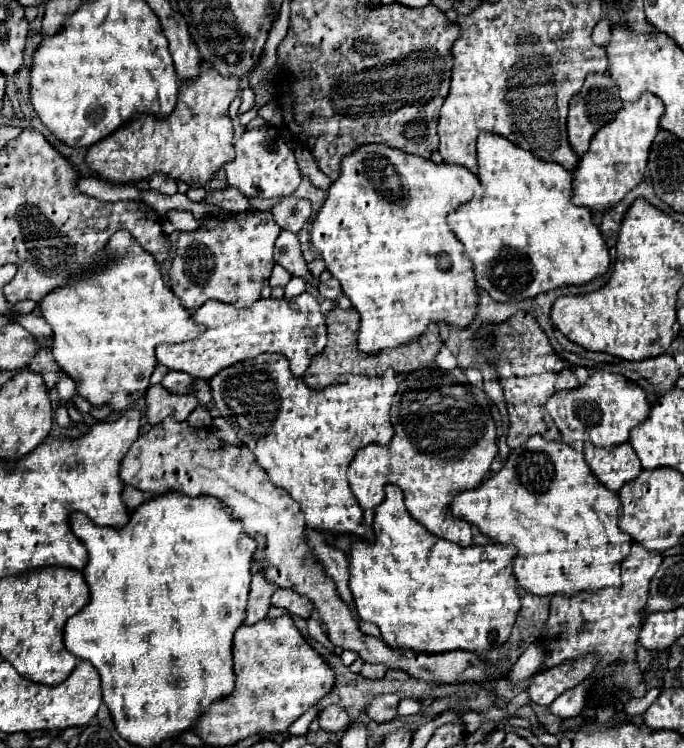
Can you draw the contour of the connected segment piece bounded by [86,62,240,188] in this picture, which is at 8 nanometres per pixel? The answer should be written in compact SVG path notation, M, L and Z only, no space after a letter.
M202 62L200 76L194 82L186 80L180 84L178 104L170 118L158 120L152 116L138 116L134 122L116 130L112 136L90 146L86 152L86 166L96 176L100 176L100 180L106 180L112 184L136 184L140 180L148 180L156 172L162 172L178 182L186 182L190 188L204 188L214 178L214 174L222 166L232 162L232 158L236 156L234 138L232 138L232 122L228 118L228 106L236 98L238 88L240 88L238 80L224 78L224 76L212 72L208 68L208 64Z

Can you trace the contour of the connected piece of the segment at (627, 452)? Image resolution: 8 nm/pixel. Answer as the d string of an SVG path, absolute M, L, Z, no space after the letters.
M584 444L584 458L600 484L612 492L618 492L626 482L634 480L642 472L640 460L630 444L620 444L616 448L596 448L594 444Z

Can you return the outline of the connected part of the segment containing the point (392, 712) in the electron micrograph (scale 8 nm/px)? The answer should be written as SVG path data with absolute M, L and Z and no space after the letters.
M384 694L372 700L372 706L366 708L366 714L370 720L384 724L384 722L398 718L398 704L400 704L398 694Z

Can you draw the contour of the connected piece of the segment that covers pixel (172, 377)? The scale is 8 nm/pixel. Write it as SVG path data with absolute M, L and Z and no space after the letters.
M168 372L166 378L162 380L162 386L172 394L192 394L194 378L184 372Z

